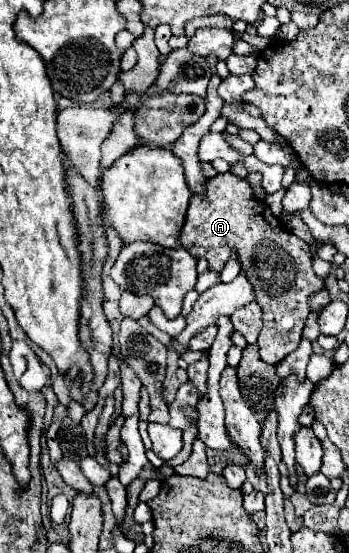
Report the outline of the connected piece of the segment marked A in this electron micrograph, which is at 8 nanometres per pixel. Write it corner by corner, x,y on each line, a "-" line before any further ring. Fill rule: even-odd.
222,173
206,181
202,195
192,193
180,243
192,257
206,257
210,269
216,273
224,269
232,257
232,249
236,251
240,271
246,271
264,313
264,325
258,335
260,359
264,363
276,365
298,347
310,313
308,295
322,289
322,281
312,271
310,245
290,233
280,219
272,215
270,207
254,195
246,179
234,173

